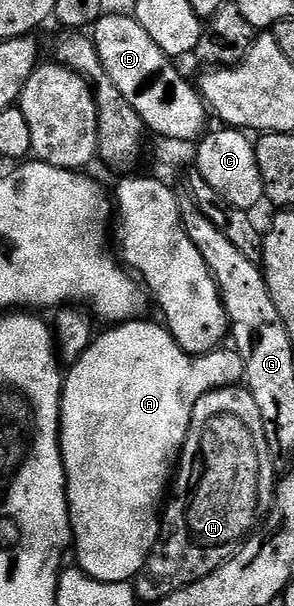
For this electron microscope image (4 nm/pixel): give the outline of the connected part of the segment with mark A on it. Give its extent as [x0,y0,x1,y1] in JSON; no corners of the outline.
[60,321,244,583]

